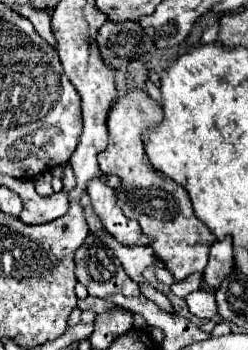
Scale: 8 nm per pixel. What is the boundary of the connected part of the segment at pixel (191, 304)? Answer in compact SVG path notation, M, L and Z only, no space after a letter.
M196 290L196 292L192 292L192 294L186 296L186 304L188 304L188 310L190 310L194 316L202 318L202 320L212 318L212 316L218 312L216 302L214 302L214 294L210 294L210 292Z

